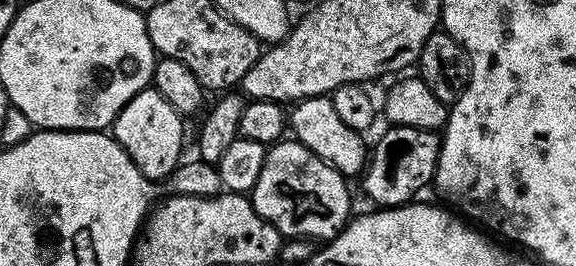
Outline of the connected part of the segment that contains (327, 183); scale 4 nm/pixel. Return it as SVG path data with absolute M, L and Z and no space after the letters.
M281 140L279 142L271 143L271 145L265 149L262 172L258 172L258 180L250 192L250 197L252 199L252 206L258 212L258 216L262 216L262 220L264 222L274 224L274 228L278 228L278 232L285 239L310 238L313 240L331 240L335 238L336 235L339 234L350 221L350 213L348 214L348 209L351 208L352 202L348 199L348 186L344 182L347 182L345 175L338 173L333 166L326 164L318 156L314 156L314 152L310 152L310 148L306 148L302 143L295 140Z

